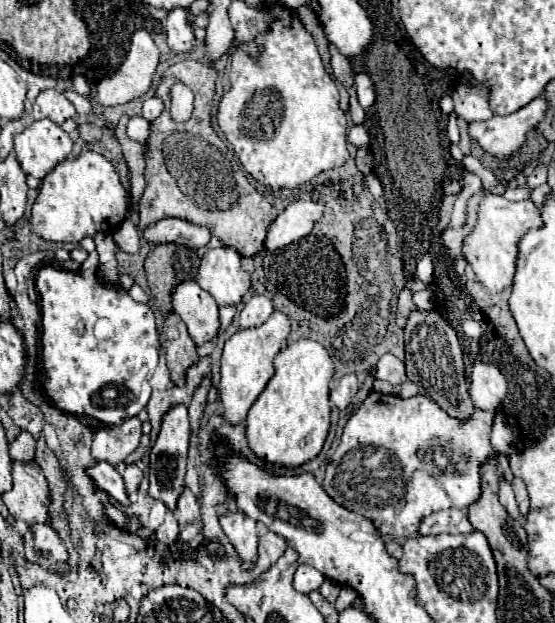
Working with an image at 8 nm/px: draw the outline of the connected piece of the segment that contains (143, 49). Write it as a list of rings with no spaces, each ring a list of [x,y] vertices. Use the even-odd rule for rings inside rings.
[[[136,30],[130,50],[120,68],[96,86],[96,100],[102,106],[118,106],[150,88],[158,64],[158,48],[146,30]]]

